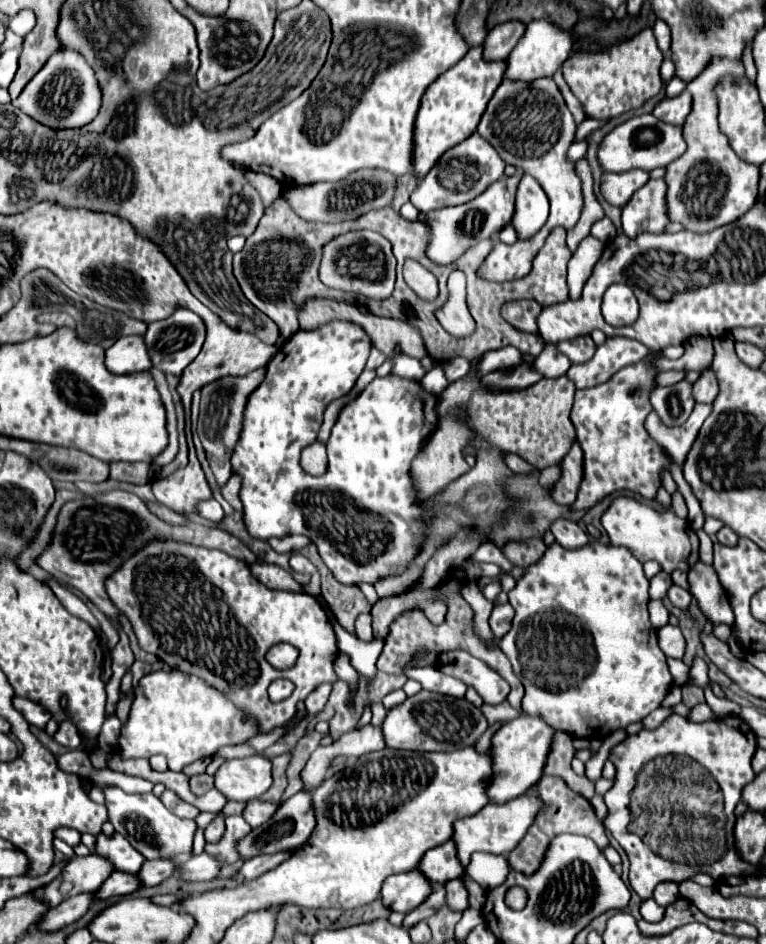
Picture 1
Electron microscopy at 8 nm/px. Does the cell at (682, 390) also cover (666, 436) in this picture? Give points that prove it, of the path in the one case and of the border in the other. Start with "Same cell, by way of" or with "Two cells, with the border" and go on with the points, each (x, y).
Two cells, with the border (653, 410), (658, 414), (660, 421), (664, 425), (675, 427), (683, 425), (688, 420), (697, 402)

